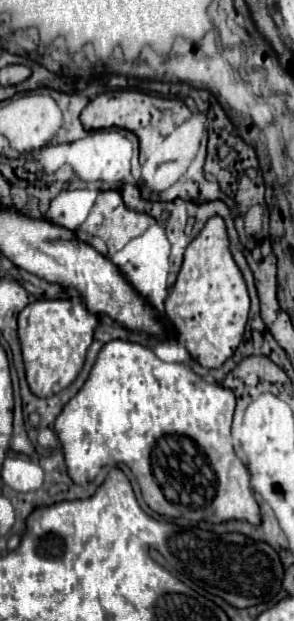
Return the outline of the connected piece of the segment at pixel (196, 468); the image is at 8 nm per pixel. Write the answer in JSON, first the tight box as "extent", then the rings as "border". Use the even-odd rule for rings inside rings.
{"extent":[54,341,262,525],"border":[[[110,341],[102,347],[96,363],[94,363],[94,369],[90,371],[90,377],[88,381],[84,383],[84,387],[64,405],[62,413],[58,415],[56,423],[54,423],[54,431],[64,447],[64,460],[67,467],[68,475],[72,477],[74,483],[78,485],[88,485],[96,475],[98,471],[108,463],[124,463],[132,469],[132,473],[136,475],[136,481],[140,485],[140,491],[142,491],[142,497],[146,501],[146,505],[162,515],[162,517],[172,517],[172,519],[178,519],[178,517],[184,517],[188,521],[208,521],[208,523],[224,523],[224,521],[248,521],[252,525],[260,525],[262,523],[262,517],[260,517],[260,507],[254,499],[254,493],[252,493],[252,487],[250,487],[250,475],[248,475],[248,469],[244,467],[244,463],[236,457],[234,453],[234,447],[232,447],[232,437],[230,437],[230,425],[232,425],[232,415],[234,415],[234,407],[236,407],[236,399],[232,395],[232,391],[228,391],[228,387],[224,385],[218,385],[218,383],[208,383],[204,381],[200,375],[196,375],[190,367],[182,365],[182,363],[164,363],[160,361],[154,351],[150,351],[148,347],[144,345],[138,345],[138,343],[132,343],[132,341]]]}

